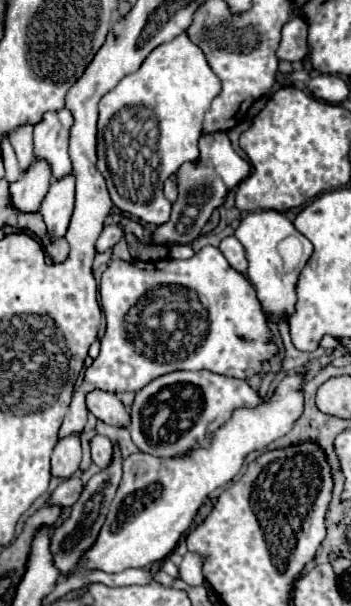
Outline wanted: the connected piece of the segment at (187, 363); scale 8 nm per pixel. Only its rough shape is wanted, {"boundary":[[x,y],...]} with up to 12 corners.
{"boundary":[[213,246],[113,260],[85,394],[175,370],[247,380],[279,356],[255,288]]}

